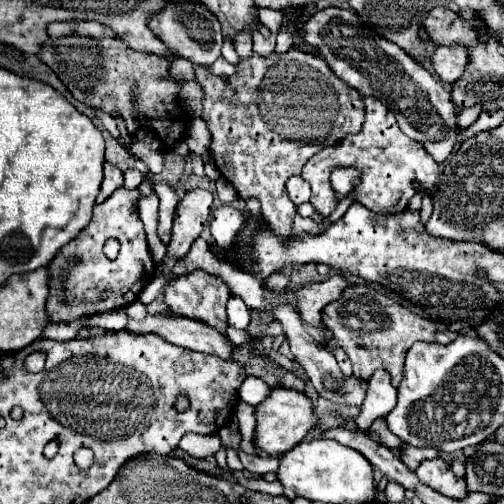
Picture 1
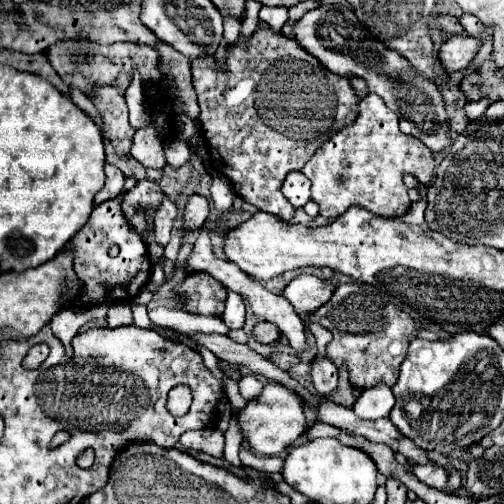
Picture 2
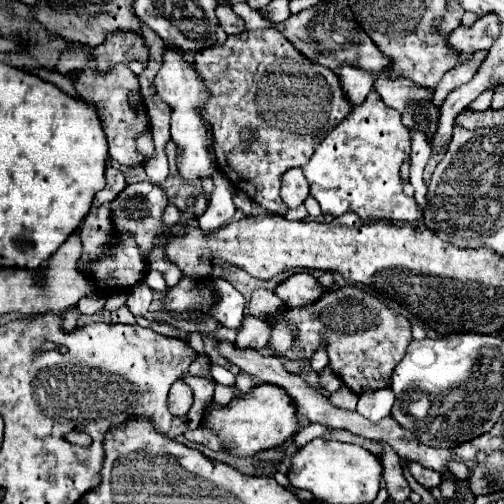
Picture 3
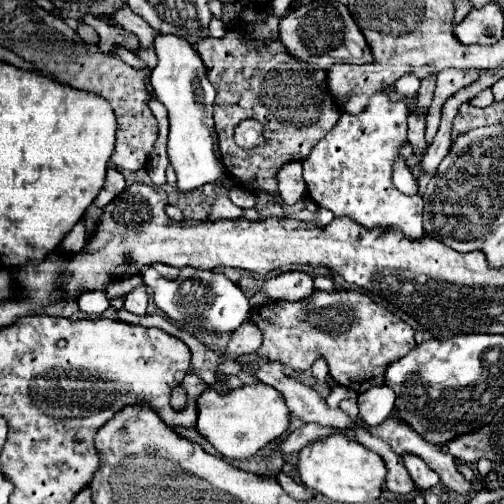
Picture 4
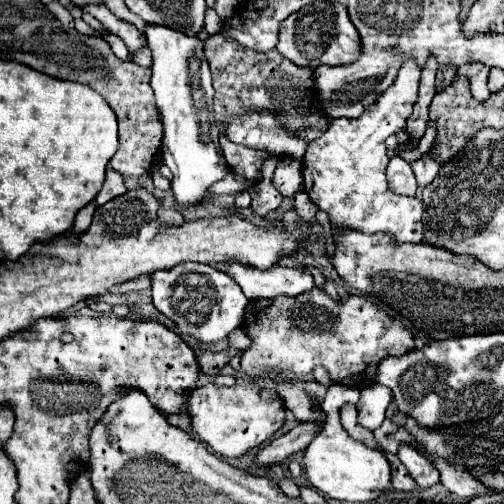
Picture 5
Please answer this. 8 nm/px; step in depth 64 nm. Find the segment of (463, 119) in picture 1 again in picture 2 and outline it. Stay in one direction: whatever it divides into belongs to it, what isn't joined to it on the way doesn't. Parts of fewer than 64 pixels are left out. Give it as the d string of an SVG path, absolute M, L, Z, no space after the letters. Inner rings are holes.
M482 98L482 100L474 100L474 102L468 102L466 106L464 106L464 110L466 110L466 116L468 116L468 120L476 120L476 118L480 118L484 112L486 112L486 108L490 106L490 100L486 98Z

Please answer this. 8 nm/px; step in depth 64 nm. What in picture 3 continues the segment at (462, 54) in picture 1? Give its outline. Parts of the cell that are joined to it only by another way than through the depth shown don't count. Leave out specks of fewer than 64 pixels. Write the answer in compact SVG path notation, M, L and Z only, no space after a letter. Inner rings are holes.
M494 12L478 16L472 26L458 26L450 32L448 44L458 52L476 52L488 50L500 36L500 18Z

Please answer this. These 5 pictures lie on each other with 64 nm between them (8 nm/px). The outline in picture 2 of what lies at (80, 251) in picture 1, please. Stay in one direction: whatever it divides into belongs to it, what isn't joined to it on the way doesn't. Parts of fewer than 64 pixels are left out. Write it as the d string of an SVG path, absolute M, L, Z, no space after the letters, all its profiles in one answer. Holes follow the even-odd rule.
M120 198L108 200L104 204L94 206L90 220L80 228L80 232L68 242L66 248L72 248L76 252L74 256L74 270L80 278L80 306L94 306L106 300L130 300L142 286L148 284L152 264L148 258L148 250L144 240L128 228L128 222L124 220ZM110 246L118 246L120 254L116 258L110 258L108 250Z

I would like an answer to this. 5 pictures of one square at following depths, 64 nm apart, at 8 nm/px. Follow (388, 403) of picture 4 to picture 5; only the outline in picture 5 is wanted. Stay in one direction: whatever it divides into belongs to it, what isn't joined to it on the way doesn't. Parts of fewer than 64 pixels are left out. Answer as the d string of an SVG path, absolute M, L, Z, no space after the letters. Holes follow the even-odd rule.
M372 384L360 390L360 400L356 404L358 408L358 424L374 432L382 426L386 408L392 400L392 390L380 384Z

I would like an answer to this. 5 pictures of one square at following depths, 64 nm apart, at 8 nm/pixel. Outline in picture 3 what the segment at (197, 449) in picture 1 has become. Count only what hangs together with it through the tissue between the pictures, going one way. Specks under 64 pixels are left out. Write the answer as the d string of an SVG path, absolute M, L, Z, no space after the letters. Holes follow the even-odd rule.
M202 428L190 430L190 432L186 432L186 438L188 438L188 442L198 442L198 444L204 444L212 450L220 450L220 442L208 430L202 430Z

